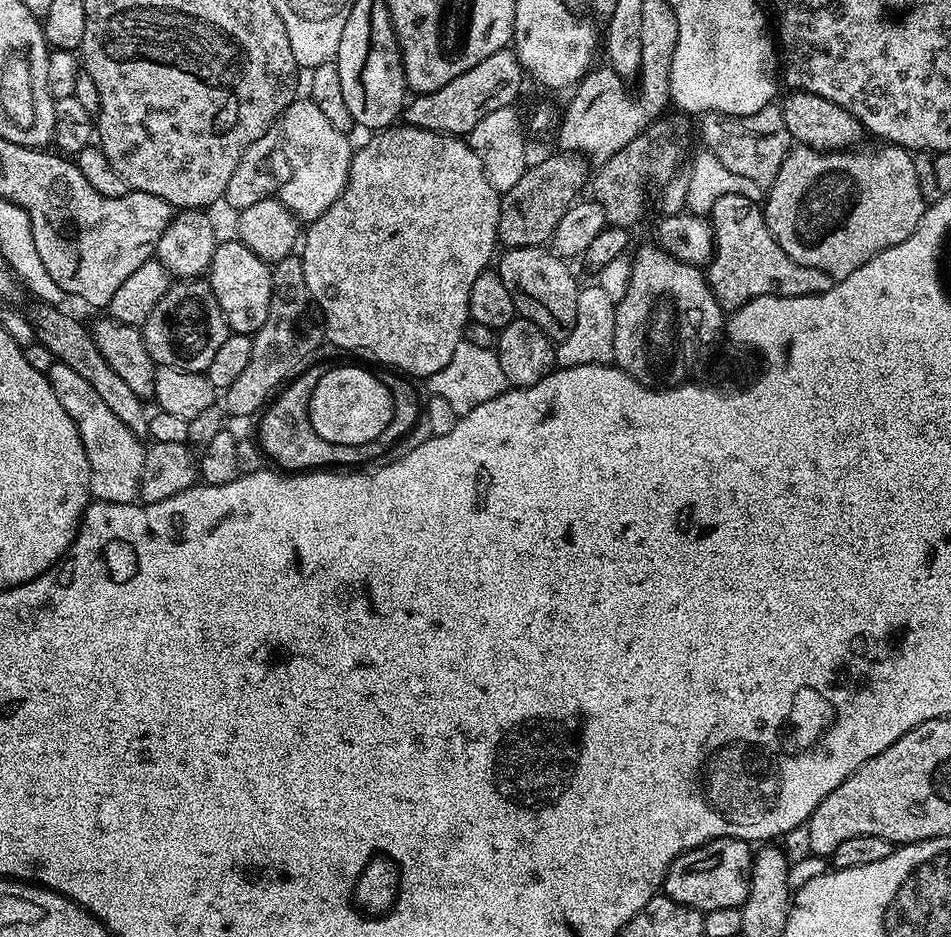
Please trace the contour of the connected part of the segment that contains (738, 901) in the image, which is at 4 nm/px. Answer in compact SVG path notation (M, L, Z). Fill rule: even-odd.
M720 836L675 856L662 885L663 895L702 913L727 908L743 909L752 885L753 849L749 841Z

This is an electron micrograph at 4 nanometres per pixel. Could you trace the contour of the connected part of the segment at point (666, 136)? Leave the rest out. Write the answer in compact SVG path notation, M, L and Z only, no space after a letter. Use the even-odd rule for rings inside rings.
M665 114L656 120L643 132L634 138L634 142L622 146L614 158L610 158L605 164L595 169L590 180L590 188L593 188L594 198L602 206L606 214L608 224L614 228L635 229L634 226L640 220L644 212L644 184L651 180L667 182L681 167L684 155L694 140L694 124L687 115Z

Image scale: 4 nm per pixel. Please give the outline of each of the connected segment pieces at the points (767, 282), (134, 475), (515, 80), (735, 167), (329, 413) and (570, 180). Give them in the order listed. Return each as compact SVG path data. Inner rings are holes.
M728 194L726 198L718 198L714 202L710 213L712 225L712 237L716 243L716 249L712 252L712 260L706 265L706 279L712 287L712 293L716 301L725 310L735 310L746 302L763 296L785 296L786 298L798 298L799 296L817 296L826 294L833 286L833 278L822 270L814 270L814 266L802 266L778 246L774 234L764 221L764 209L757 201L750 198L742 198L742 194Z
M59 362L50 366L46 373L54 395L62 402L62 410L70 414L70 418L78 426L78 434L84 443L86 458L90 462L90 490L92 500L107 504L130 504L140 495L140 479L142 478L142 462L145 445L141 437L135 436L122 422L102 398L98 398L98 390L82 378L82 374L74 374L70 366Z
M511 47L503 48L490 54L490 58L482 58L478 66L470 66L466 74L458 74L454 82L446 82L446 86L433 92L413 95L407 101L402 116L415 128L464 138L474 130L474 126L478 126L478 122L482 122L482 118L486 118L486 114L513 107L520 96L524 80L526 73L515 51Z
M775 103L758 110L758 114L727 116L721 112L706 112L699 120L698 136L704 139L703 147L712 152L726 170L742 174L742 178L750 178L750 182L756 182L761 190L767 190L774 178L778 178L778 166L782 166L794 141Z
M332 366L325 370L317 379L316 385L312 387L312 397L308 409L310 410L310 422L314 426L318 438L346 446L360 446L369 444L372 440L380 440L388 432L390 422L397 411L391 387L385 381L384 385L374 373L367 372L364 368L336 367L340 366Z
M579 154L545 155L538 166L527 168L518 178L517 184L500 197L498 214L498 240L505 249L535 248L551 241L562 214L570 205L576 203L580 192L590 180L590 164ZM589 168L589 172L588 172Z

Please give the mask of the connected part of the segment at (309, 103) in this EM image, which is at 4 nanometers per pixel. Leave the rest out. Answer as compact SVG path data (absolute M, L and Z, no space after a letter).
M297 98L292 105L284 111L282 119L278 124L278 132L282 137L282 152L288 159L288 168L292 171L292 176L284 180L284 185L279 185L278 198L290 210L297 221L311 222L317 220L334 202L343 194L344 187L348 184L348 171L352 165L352 153L354 144L348 141L349 137L342 130L334 130L334 126L326 119L326 114L318 110L318 106L311 98Z

